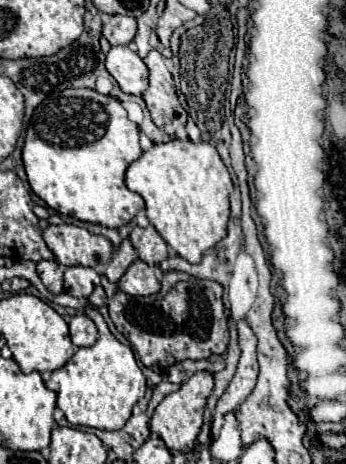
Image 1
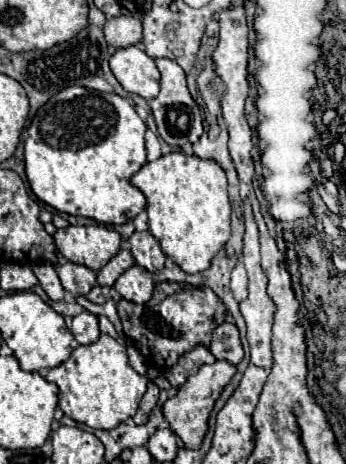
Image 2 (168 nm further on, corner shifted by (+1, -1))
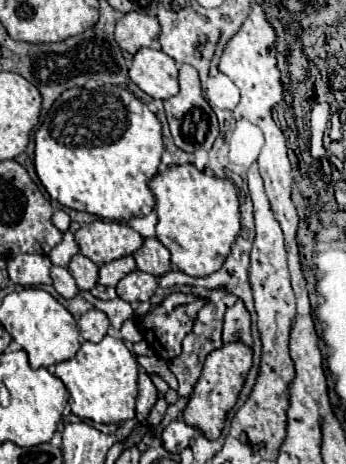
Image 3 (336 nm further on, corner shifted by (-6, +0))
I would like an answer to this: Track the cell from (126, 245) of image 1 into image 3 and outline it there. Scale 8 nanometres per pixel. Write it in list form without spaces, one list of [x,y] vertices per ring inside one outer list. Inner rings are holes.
[[[123,256],[119,260],[113,260],[113,262],[107,262],[99,268],[99,284],[103,286],[117,286],[117,282],[127,276],[129,272],[137,270],[135,266],[135,260],[133,256]]]

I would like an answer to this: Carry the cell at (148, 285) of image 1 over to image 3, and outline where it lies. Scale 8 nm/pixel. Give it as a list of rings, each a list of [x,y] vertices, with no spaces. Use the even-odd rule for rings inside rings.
[[[141,270],[127,274],[117,284],[117,296],[129,304],[147,302],[155,292],[157,292],[157,278]]]

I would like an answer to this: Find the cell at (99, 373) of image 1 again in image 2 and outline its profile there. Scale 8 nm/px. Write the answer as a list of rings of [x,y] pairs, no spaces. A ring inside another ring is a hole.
[[[100,335],[96,343],[74,349],[66,363],[50,369],[46,381],[58,385],[58,405],[64,415],[92,429],[114,429],[126,419],[134,417],[148,385],[148,377],[138,375],[130,367],[126,345],[118,343],[110,335]]]

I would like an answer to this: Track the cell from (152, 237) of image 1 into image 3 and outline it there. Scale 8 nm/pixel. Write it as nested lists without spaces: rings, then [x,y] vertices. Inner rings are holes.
[[[145,238],[143,246],[133,254],[137,268],[141,272],[153,274],[153,276],[163,276],[167,274],[173,266],[171,266],[171,254],[169,250],[157,240],[157,238]]]

